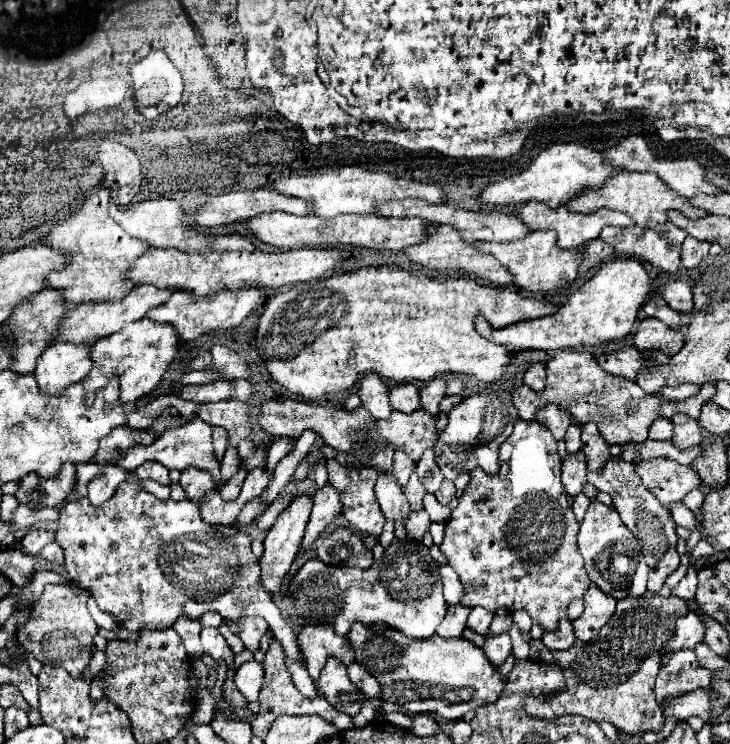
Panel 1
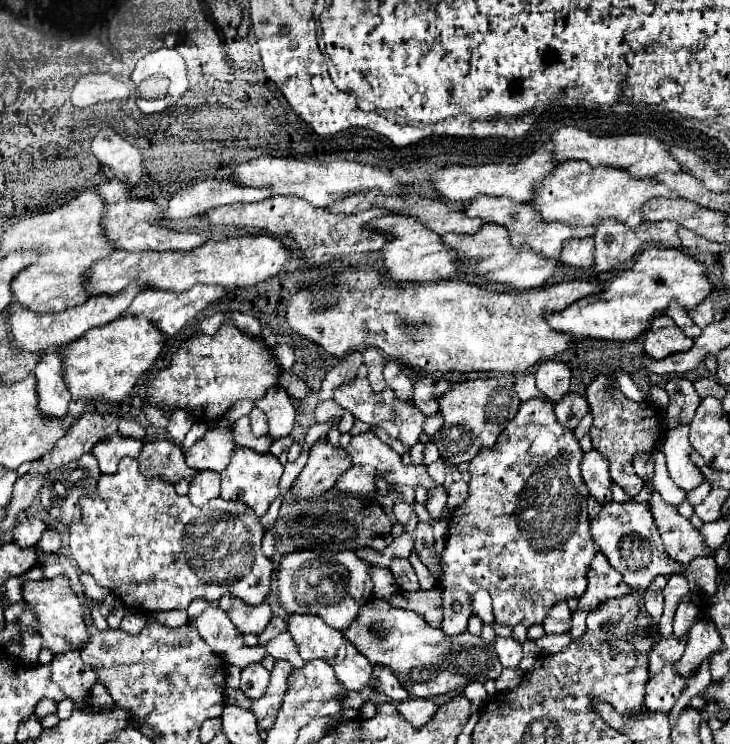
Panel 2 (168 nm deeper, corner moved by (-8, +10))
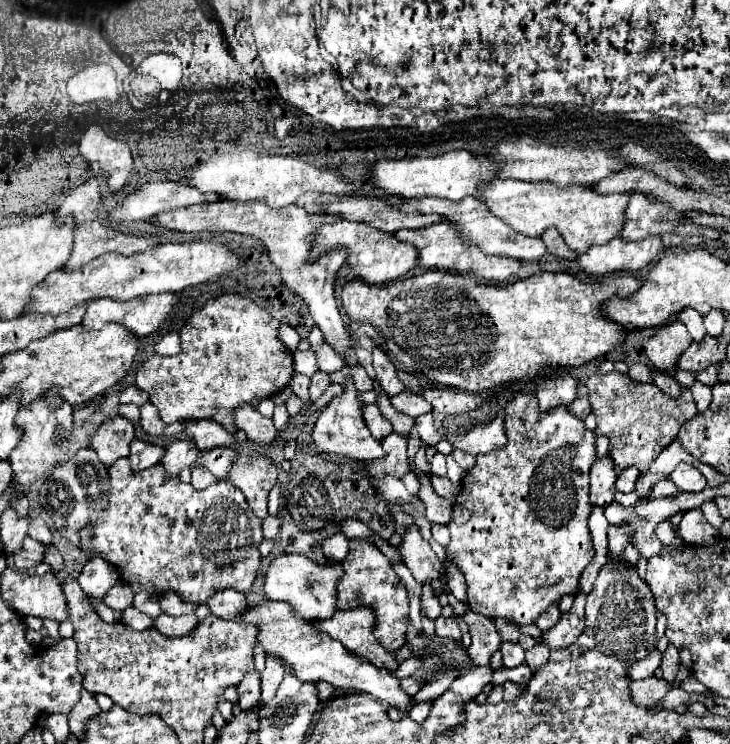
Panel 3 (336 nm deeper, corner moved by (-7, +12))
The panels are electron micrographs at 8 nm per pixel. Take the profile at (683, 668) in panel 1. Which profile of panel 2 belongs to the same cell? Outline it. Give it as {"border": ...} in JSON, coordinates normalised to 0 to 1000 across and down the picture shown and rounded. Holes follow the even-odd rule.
{"border":[[[914,892],[903,906],[895,906],[886,917],[886,927],[884,927],[886,949],[900,957],[919,954],[952,906],[955,901],[944,909],[933,909],[925,901],[925,892]]]}

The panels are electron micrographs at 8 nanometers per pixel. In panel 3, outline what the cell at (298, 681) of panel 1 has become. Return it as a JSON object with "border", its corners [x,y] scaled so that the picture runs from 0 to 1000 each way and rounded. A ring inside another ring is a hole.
{"border":[[[219,825],[214,833],[211,833],[211,844],[216,849],[222,849],[225,855],[230,858],[238,858],[238,855],[255,855],[266,841],[271,839],[271,831],[266,825],[258,825],[258,828],[230,828],[230,825]]]}

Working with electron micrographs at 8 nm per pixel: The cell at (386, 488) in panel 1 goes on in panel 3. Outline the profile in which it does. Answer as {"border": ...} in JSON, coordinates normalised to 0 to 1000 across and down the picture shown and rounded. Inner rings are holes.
{"border":[[[570,707],[559,710],[559,718],[553,720],[548,739],[551,739],[553,750],[559,753],[559,766],[575,785],[603,777],[605,758],[603,758],[600,747],[592,742],[589,731],[575,720]]]}

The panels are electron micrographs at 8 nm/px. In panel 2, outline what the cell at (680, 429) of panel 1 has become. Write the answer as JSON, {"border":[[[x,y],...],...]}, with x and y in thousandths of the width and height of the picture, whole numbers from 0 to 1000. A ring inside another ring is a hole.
{"border":[[[922,505],[914,513],[911,527],[916,532],[916,546],[911,554],[914,578],[922,578],[933,567],[947,567],[958,540],[960,540],[960,535],[955,532],[955,527],[949,522],[949,513],[941,508],[933,508],[933,505]]]}

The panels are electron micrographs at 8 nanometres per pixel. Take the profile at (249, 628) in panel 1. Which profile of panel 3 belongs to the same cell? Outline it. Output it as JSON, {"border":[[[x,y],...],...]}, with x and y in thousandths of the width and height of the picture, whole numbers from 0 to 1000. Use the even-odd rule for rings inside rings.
{"border":[[[307,790],[304,796],[293,796],[293,801],[288,801],[288,806],[282,812],[288,815],[290,825],[296,825],[299,831],[321,833],[321,836],[329,836],[334,820],[340,817],[334,798],[321,796],[318,790]]]}

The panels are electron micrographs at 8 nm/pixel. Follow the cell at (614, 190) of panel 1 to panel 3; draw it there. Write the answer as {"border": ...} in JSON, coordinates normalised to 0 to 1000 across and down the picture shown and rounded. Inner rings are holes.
{"border":[[[677,239],[660,247],[655,266],[671,280],[677,290],[690,296],[699,306],[718,317],[740,317],[748,306],[762,304],[775,323],[775,331],[789,341],[803,339],[814,328],[830,328],[849,315],[855,301],[855,282],[863,261],[819,263],[811,253],[778,250],[764,253],[753,245],[715,245]]]}

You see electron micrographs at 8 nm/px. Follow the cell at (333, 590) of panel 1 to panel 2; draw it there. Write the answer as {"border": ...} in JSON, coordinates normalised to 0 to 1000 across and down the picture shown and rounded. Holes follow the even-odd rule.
{"border":[[[404,739],[390,745],[382,755],[379,785],[382,785],[382,809],[396,825],[434,825],[451,841],[462,847],[475,847],[486,833],[486,825],[495,815],[508,806],[511,782],[508,782],[511,758],[497,755],[484,739],[467,742],[434,742],[434,739]]]}

